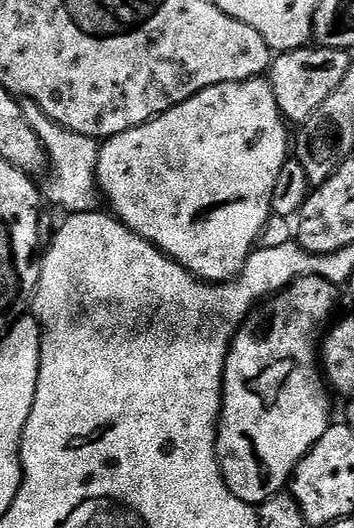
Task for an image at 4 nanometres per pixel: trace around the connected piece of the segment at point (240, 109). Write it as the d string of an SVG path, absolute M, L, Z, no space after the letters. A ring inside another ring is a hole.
M258 77L238 83L211 85L211 89L203 89L203 93L195 93L195 97L167 109L167 113L135 129L127 129L127 133L112 135L110 139L104 140L100 144L98 153L97 185L107 203L113 206L112 214L125 226L130 227L136 235L158 247L164 255L171 256L176 263L183 265L183 269L187 269L199 279L204 279L206 283L227 283L238 278L244 271L249 254L258 246L257 238L264 233L265 226L273 215L271 193L275 193L275 181L279 177L279 169L283 169L285 160L291 155L291 131L289 135L288 129L290 130L287 120L275 101L273 86L270 85L268 78Z

